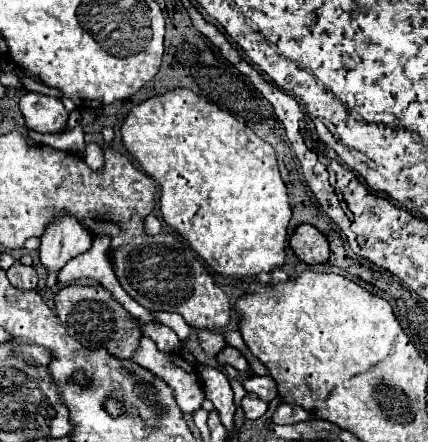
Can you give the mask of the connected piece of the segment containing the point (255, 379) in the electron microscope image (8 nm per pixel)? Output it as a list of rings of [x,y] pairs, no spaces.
[[[245,376],[243,378],[243,388],[247,393],[254,393],[261,400],[271,402],[277,396],[277,384],[271,376]]]

